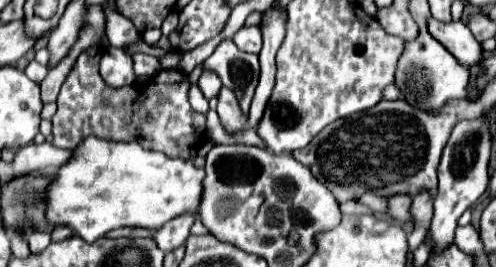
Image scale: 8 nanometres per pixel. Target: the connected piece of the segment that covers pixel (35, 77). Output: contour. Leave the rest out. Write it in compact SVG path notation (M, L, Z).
M30 61L30 65L26 67L26 75L28 75L34 83L40 83L40 81L46 77L46 73L48 73L46 65L40 65L40 63L36 63L36 61Z

